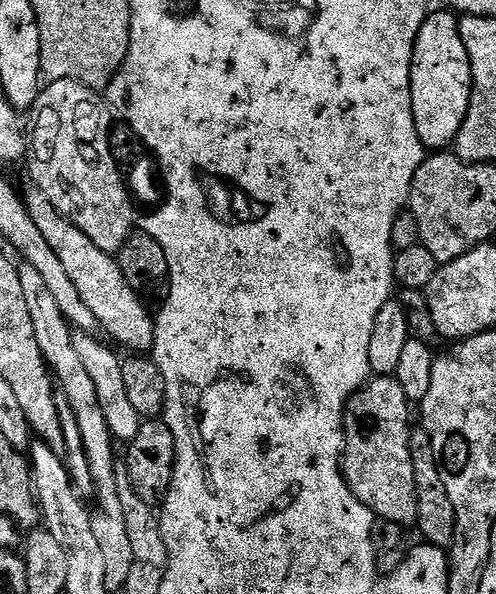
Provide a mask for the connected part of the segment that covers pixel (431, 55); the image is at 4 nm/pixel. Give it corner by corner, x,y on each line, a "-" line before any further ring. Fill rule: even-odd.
425,17
414,43
410,75
414,127
418,127
418,139
428,151
444,151
455,142
470,107
470,55
466,55
466,43
461,42
459,20
452,17

